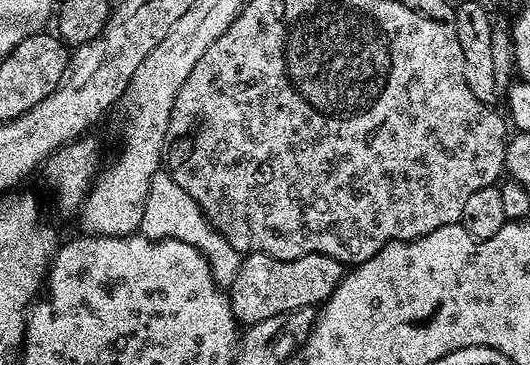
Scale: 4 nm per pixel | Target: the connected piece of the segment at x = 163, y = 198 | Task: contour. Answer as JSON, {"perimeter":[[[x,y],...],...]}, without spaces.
{"perimeter":[[[167,171],[156,172],[150,182],[150,194],[146,194],[146,210],[142,210],[139,235],[148,240],[177,240],[199,248],[214,274],[214,282],[225,290],[231,288],[240,269],[242,253],[226,242],[224,235],[208,221],[198,202],[194,202],[194,198],[190,198],[190,194],[186,194],[186,190],[182,190],[182,186],[178,186]]]}

